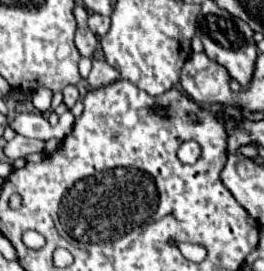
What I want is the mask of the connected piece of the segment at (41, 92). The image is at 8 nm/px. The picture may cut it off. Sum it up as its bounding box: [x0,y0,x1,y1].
[33,88,53,112]

